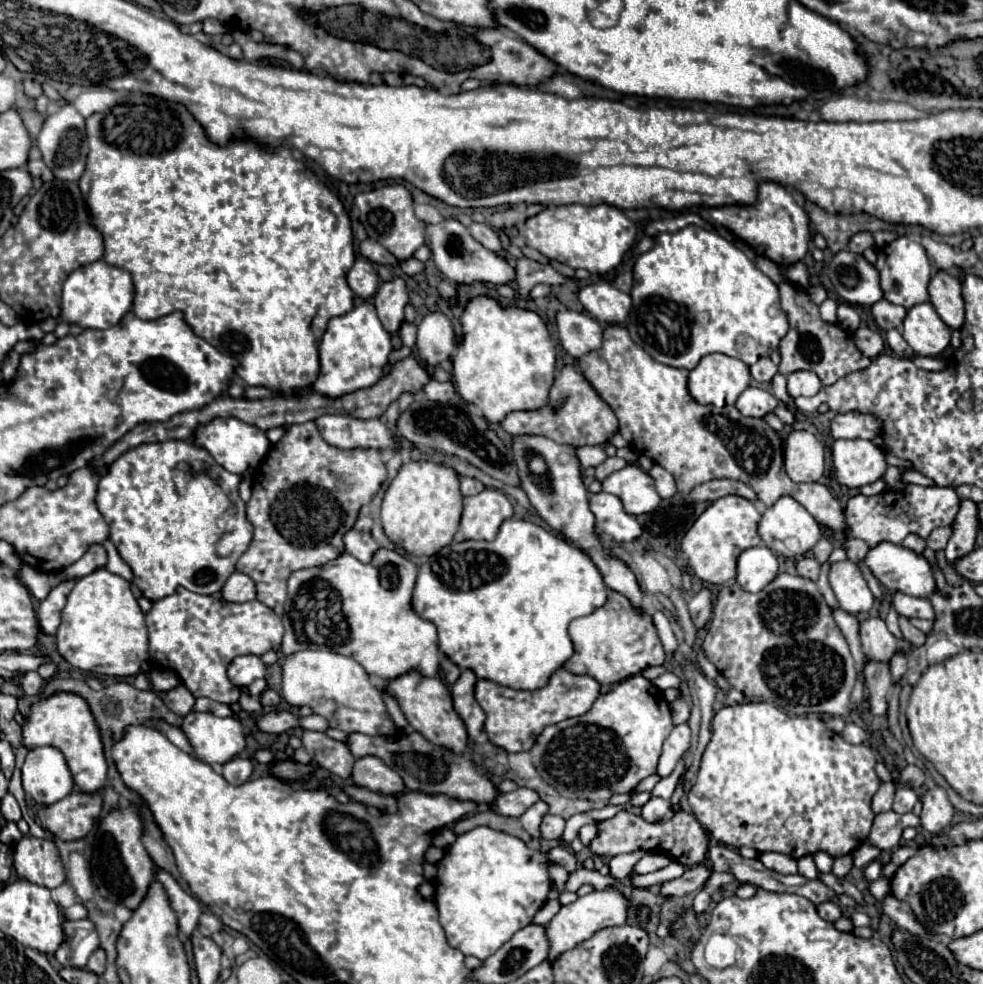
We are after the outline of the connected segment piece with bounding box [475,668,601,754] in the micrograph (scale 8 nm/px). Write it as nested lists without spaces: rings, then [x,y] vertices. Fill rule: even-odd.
[[[563,668],[555,670],[547,686],[541,690],[513,690],[501,684],[495,684],[491,680],[477,680],[475,684],[475,700],[477,704],[485,710],[487,720],[485,720],[485,732],[489,736],[489,742],[511,752],[525,752],[531,750],[537,736],[543,732],[545,726],[563,722],[567,718],[581,716],[589,712],[591,704],[599,696],[599,682],[591,676],[577,676],[571,674]],[[527,714],[527,716],[525,716]],[[525,728],[527,728],[527,748],[525,748]]]

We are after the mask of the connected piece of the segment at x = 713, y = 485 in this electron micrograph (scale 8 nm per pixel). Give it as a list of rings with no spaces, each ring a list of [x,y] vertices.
[[[711,480],[711,482],[705,482],[701,486],[697,486],[689,496],[687,500],[693,500],[693,502],[703,502],[703,500],[709,500],[709,502],[715,502],[727,494],[735,494],[735,496],[741,496],[741,498],[747,498],[751,502],[757,502],[757,496],[755,492],[743,484],[743,482],[737,482],[737,480]]]

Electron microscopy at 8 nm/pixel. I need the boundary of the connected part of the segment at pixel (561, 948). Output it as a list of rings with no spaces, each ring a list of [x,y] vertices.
[[[605,888],[605,890],[595,890],[591,894],[585,894],[577,898],[573,904],[567,904],[559,910],[559,914],[547,924],[547,938],[549,938],[549,960],[553,962],[557,956],[563,952],[575,948],[579,942],[591,938],[597,930],[607,928],[607,926],[621,926],[629,918],[629,902],[627,898],[617,892],[615,888]]]

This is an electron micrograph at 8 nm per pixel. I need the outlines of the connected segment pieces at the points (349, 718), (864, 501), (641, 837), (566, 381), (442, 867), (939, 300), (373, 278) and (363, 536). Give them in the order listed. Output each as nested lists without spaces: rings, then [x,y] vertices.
[[[301,650],[301,652],[293,652],[291,656],[287,656],[283,662],[281,696],[291,706],[309,706],[315,714],[327,718],[331,722],[331,728],[339,728],[347,734],[361,732],[367,736],[387,736],[387,734],[393,734],[397,730],[395,724],[391,722],[389,714],[387,714],[381,692],[369,682],[369,676],[363,670],[363,666],[357,664],[349,656],[341,656],[341,654],[335,654],[329,650]]]
[[[907,484],[899,492],[881,492],[877,496],[853,496],[849,498],[845,510],[845,536],[861,538],[871,548],[879,542],[901,544],[911,532],[927,538],[927,534],[937,526],[951,526],[959,510],[959,496],[953,488],[939,486],[915,486]]]
[[[679,810],[675,812],[675,816],[671,820],[665,822],[655,822],[649,824],[645,822],[641,816],[635,816],[633,812],[619,812],[615,818],[607,820],[607,822],[599,822],[599,836],[591,842],[591,850],[599,856],[617,856],[623,852],[633,852],[637,848],[647,848],[651,852],[663,852],[669,854],[673,860],[679,860],[681,864],[695,866],[705,862],[707,858],[707,836],[705,830],[701,828],[701,824],[695,820],[693,814]]]
[[[565,366],[551,386],[549,404],[545,408],[533,412],[511,412],[501,422],[501,426],[511,436],[537,434],[537,436],[547,436],[557,444],[585,446],[585,444],[605,444],[611,438],[611,434],[617,430],[617,418],[613,410],[597,396],[591,384],[573,366]]]
[[[487,826],[457,836],[443,860],[437,862],[435,878],[435,904],[449,944],[465,956],[475,956],[479,960],[495,954],[519,928],[531,924],[535,912],[545,904],[551,890],[547,872],[547,864],[551,862],[568,872],[579,868],[575,854],[561,844],[549,852],[541,852],[529,848],[515,836]]]
[[[939,270],[933,274],[929,284],[929,302],[935,306],[937,314],[949,328],[961,328],[965,320],[963,312],[963,296],[961,296],[961,282],[959,278]]]
[[[357,258],[355,264],[351,266],[351,270],[347,272],[347,282],[357,296],[361,296],[363,300],[369,300],[379,286],[377,270],[371,266],[369,260]]]
[[[355,528],[343,534],[343,544],[345,544],[345,550],[361,562],[369,562],[373,552],[379,548],[379,544],[371,538],[369,532],[359,532]]]

